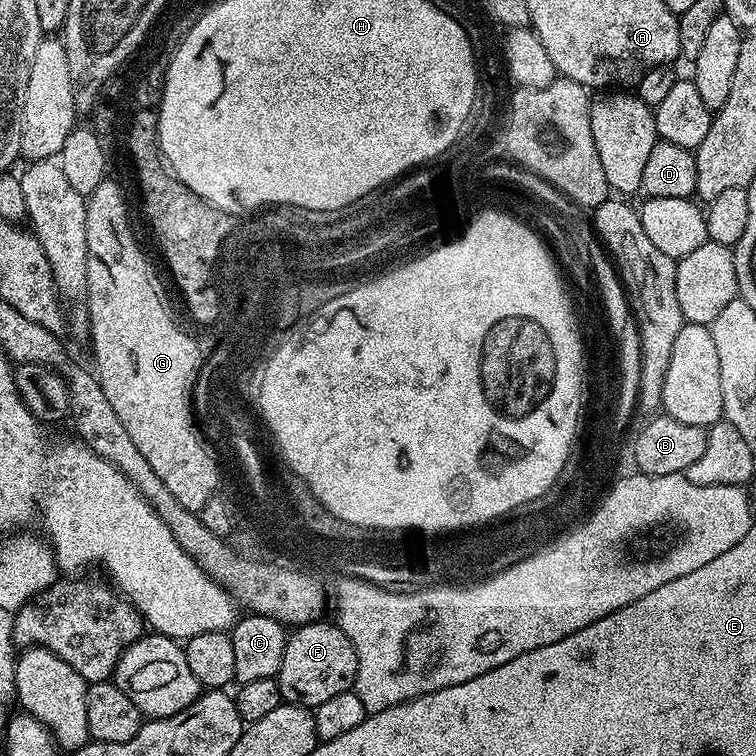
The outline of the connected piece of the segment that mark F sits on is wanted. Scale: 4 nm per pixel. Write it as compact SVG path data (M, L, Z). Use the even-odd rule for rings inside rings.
M324 623L299 625L289 635L278 677L281 701L314 710L337 694L353 691L358 674L358 658L354 646L336 623Z

